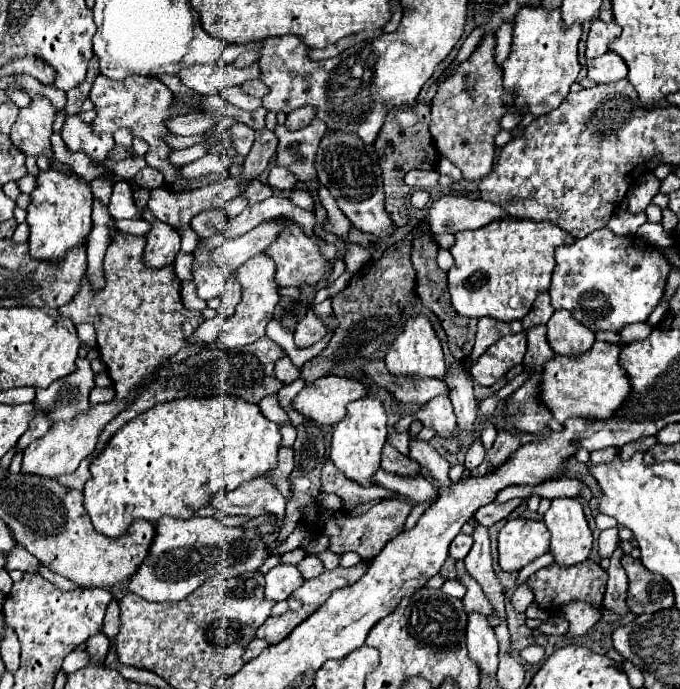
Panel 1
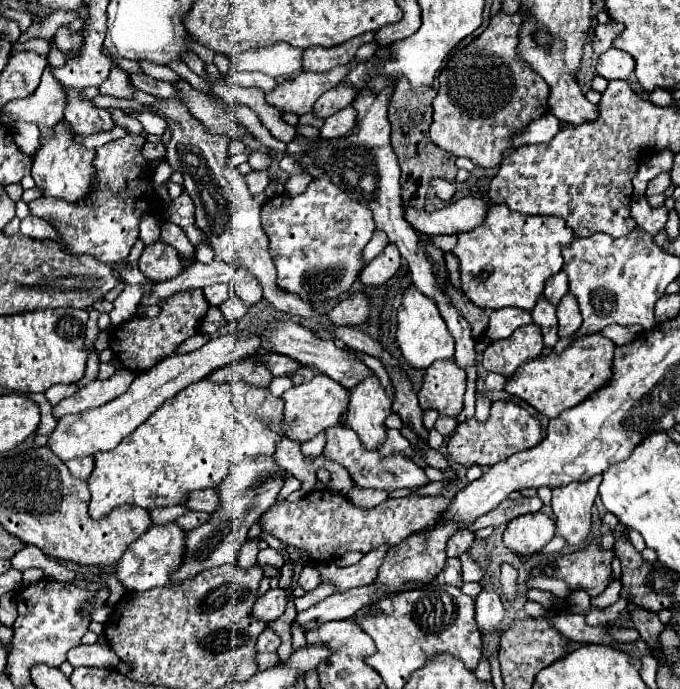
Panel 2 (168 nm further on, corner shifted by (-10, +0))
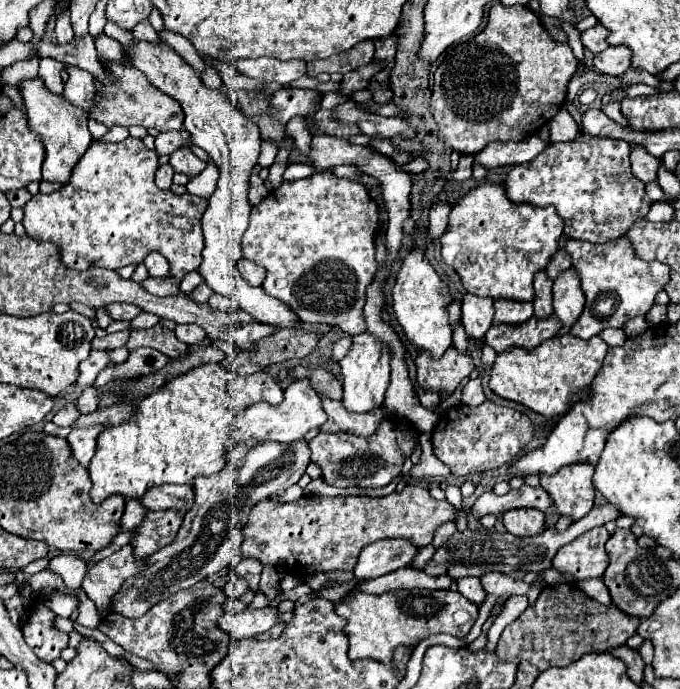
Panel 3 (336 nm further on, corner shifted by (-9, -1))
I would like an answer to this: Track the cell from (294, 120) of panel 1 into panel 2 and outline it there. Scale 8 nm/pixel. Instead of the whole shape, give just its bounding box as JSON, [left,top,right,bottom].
[313,86,355,120]

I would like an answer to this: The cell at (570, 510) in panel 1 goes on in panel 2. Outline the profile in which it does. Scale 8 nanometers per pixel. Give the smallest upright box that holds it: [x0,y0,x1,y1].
[551,476,601,546]

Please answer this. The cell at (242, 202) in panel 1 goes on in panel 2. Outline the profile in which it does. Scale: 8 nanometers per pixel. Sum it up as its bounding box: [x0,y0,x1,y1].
[245,170,269,196]

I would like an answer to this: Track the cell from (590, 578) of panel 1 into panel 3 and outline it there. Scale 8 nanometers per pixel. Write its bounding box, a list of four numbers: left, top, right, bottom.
[552,527,610,581]

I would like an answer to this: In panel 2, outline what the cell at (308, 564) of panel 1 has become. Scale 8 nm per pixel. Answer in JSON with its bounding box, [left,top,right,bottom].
[299,564,321,592]

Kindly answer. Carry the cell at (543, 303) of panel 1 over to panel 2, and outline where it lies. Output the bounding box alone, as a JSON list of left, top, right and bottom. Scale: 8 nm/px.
[543,272,569,306]

